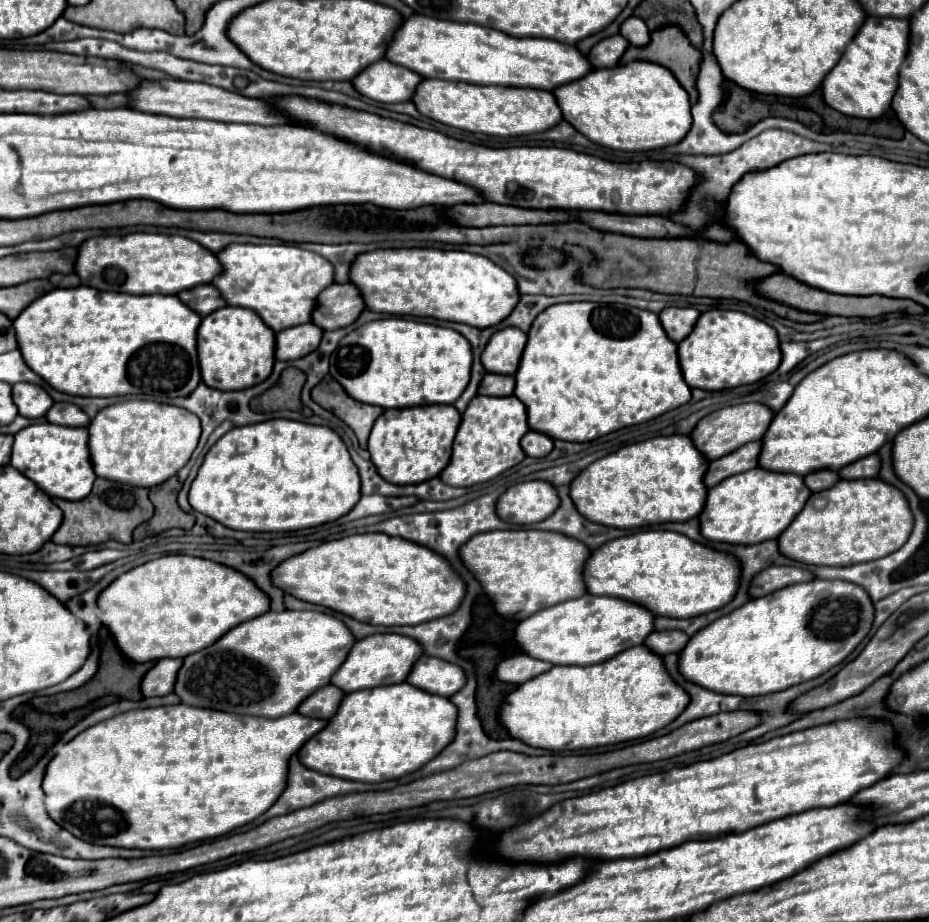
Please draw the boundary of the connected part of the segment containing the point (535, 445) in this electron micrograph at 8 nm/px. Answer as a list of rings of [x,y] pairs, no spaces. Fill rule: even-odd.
[[[529,431],[521,439],[521,447],[529,457],[545,457],[553,449],[553,439],[539,431]]]

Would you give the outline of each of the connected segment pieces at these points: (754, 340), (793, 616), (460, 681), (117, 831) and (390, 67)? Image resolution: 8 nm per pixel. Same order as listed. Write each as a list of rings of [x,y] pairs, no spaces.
[[[711,309],[699,317],[693,333],[679,343],[679,363],[687,385],[693,389],[723,391],[749,385],[781,365],[779,337],[771,325],[747,313]]]
[[[813,579],[807,583],[789,585],[781,591],[747,601],[743,607],[715,619],[711,625],[697,631],[687,647],[679,653],[679,673],[699,687],[725,695],[759,697],[785,691],[803,681],[815,679],[831,667],[839,665],[869,633],[873,623],[873,603],[863,587],[849,581]]]
[[[419,657],[407,677],[407,683],[425,689],[427,693],[451,697],[465,685],[465,675],[461,667],[447,663],[437,657]]]
[[[171,705],[171,707],[155,707],[155,709],[135,709],[121,715],[115,715],[107,721],[101,721],[83,733],[79,733],[75,739],[63,745],[63,749],[49,761],[43,777],[43,791],[45,791],[45,809],[49,817],[59,825],[65,827],[65,831],[71,831],[77,839],[83,839],[93,845],[109,845],[109,847],[125,847],[125,849],[173,849],[195,841],[215,839],[225,833],[231,833],[237,827],[243,827],[251,821],[255,821],[259,815],[263,815],[283,793],[287,785],[287,761],[289,757],[303,747],[305,741],[309,741],[315,733],[319,733],[325,727],[325,721],[303,717],[299,713],[285,715],[281,719],[257,719],[251,715],[233,715],[225,711],[209,711],[201,707],[189,707],[189,705]]]
[[[381,59],[381,63],[373,63],[373,67],[361,71],[351,83],[363,97],[381,103],[399,103],[413,97],[419,81],[421,77],[417,73]]]

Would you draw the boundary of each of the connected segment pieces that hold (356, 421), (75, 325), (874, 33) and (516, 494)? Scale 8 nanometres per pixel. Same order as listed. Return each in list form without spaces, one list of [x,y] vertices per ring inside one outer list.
[[[327,375],[317,387],[313,387],[311,397],[323,409],[331,411],[343,423],[347,423],[355,431],[361,449],[367,449],[367,439],[371,433],[371,427],[373,427],[375,419],[383,413],[381,407],[357,403],[355,399],[351,399],[345,393],[345,389],[331,375]]]
[[[87,285],[53,289],[35,299],[15,321],[19,349],[25,363],[33,367],[51,387],[81,397],[113,397],[139,393],[139,349],[141,349],[141,395],[153,395],[161,403],[185,397],[201,383],[197,363],[197,329],[201,315],[185,307],[175,295],[129,295],[105,293]]]
[[[867,17],[857,35],[849,41],[839,63],[827,73],[827,77],[821,83],[825,103],[837,109],[839,113],[851,117],[863,119],[881,117],[891,107],[891,99],[897,91],[899,65],[907,55],[907,43],[909,43],[907,19]]]
[[[523,481],[511,485],[497,499],[497,515],[505,523],[533,525],[547,519],[559,507],[557,491],[547,481]]]

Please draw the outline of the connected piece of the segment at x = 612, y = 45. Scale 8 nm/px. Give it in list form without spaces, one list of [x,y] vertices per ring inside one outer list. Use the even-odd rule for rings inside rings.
[[[613,35],[607,39],[601,39],[597,45],[593,45],[593,49],[589,51],[587,59],[593,67],[615,67],[619,57],[625,53],[625,49],[629,47],[629,41],[621,35]]]

